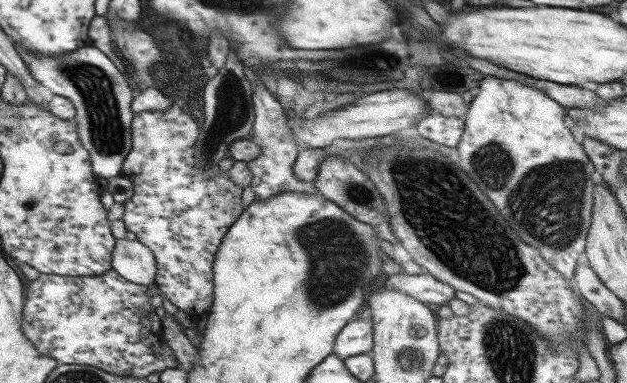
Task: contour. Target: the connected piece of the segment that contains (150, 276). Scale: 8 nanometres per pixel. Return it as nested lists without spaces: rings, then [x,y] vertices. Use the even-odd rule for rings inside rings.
[[[119,238],[114,255],[114,269],[129,282],[154,286],[157,279],[155,254],[141,241]]]

